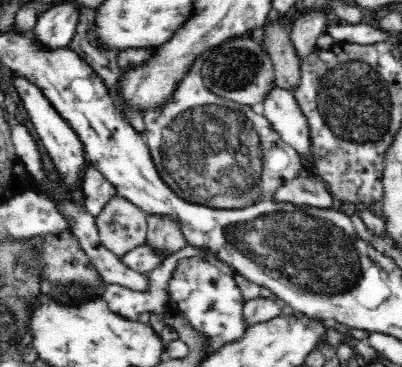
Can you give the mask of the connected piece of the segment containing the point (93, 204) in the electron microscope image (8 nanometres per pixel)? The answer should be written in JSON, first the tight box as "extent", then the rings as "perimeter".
{"extent":[78,160,117,217],"perimeter":[[[88,160],[83,164],[78,188],[83,194],[84,206],[93,217],[97,217],[102,212],[101,208],[109,202],[109,198],[117,195],[114,184],[109,183]]]}

